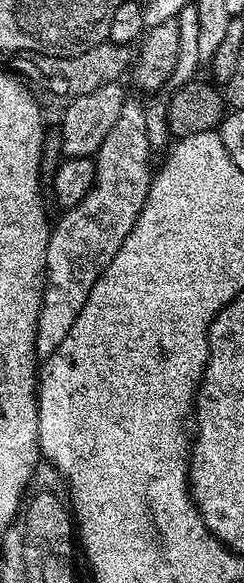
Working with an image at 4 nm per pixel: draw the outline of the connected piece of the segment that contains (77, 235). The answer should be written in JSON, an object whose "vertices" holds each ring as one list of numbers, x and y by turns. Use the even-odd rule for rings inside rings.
{"vertices":[[124,98,121,117,117,117,117,125,109,129,109,137,105,137,101,149,93,156,95,160,93,189,77,205,66,208,62,212,63,216,60,217,59,224,56,222,51,229,49,245,46,249,47,285,43,290,38,332,35,334,36,354,40,358,46,359,56,351,58,345,61,345,61,341,65,339,69,329,73,327,73,322,84,308,85,301,88,300,93,285,99,280,100,273,110,265,117,249,125,245,125,237,129,237,133,225,137,225,137,217,149,197,153,178,151,154,153,148,147,132,147,107,139,99]]}

